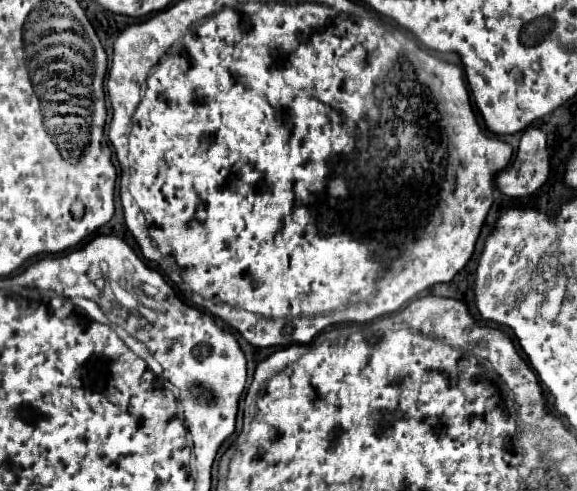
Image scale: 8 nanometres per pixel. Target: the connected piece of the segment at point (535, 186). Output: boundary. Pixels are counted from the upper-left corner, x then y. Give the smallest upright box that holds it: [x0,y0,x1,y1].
[495,126,549,198]

